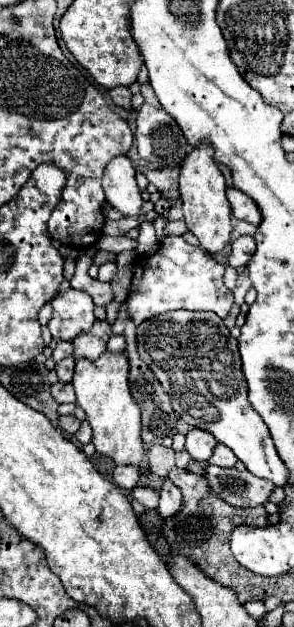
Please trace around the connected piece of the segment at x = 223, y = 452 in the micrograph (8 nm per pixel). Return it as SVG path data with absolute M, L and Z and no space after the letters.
M219 444L219 446L215 448L215 454L209 458L209 464L221 466L221 468L233 468L235 462L237 462L235 454L233 454L227 446L223 446L223 444Z

